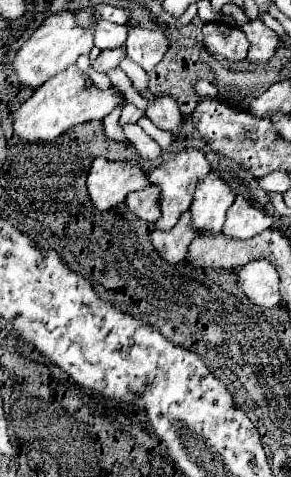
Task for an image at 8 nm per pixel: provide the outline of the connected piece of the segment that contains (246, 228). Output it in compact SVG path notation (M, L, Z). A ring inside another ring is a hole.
M239 193L235 203L227 211L223 231L227 231L227 237L247 239L271 225L273 225L273 217L265 213L261 207L257 207L247 193Z

